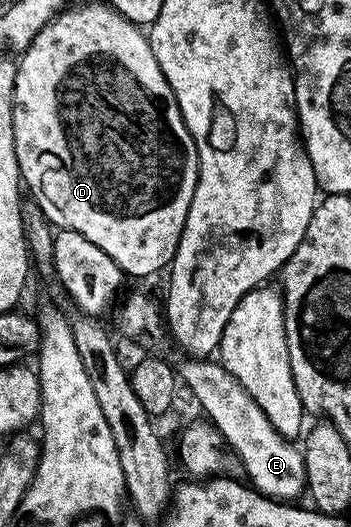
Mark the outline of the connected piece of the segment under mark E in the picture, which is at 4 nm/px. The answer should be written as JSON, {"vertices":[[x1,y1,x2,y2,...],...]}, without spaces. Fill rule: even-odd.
{"vertices":[[186,359,183,365,177,366,176,373,180,378,181,384,186,385,194,392,196,400,202,404,202,409,207,413,209,424,213,425,219,433,222,434,222,440,227,446,234,448,242,465,246,468,249,484,258,492,263,493,265,497,272,497,275,501,293,502,294,497,303,496,304,490,307,488,305,459,303,450,299,448,293,440,281,437,276,431,276,427,272,427,272,423,268,423,268,415,264,415,264,411,260,411,260,407,256,407,256,399,252,399,252,395,248,395,248,391,244,391,244,387,240,387,240,383,234,376,226,370,217,360,214,359]]}

